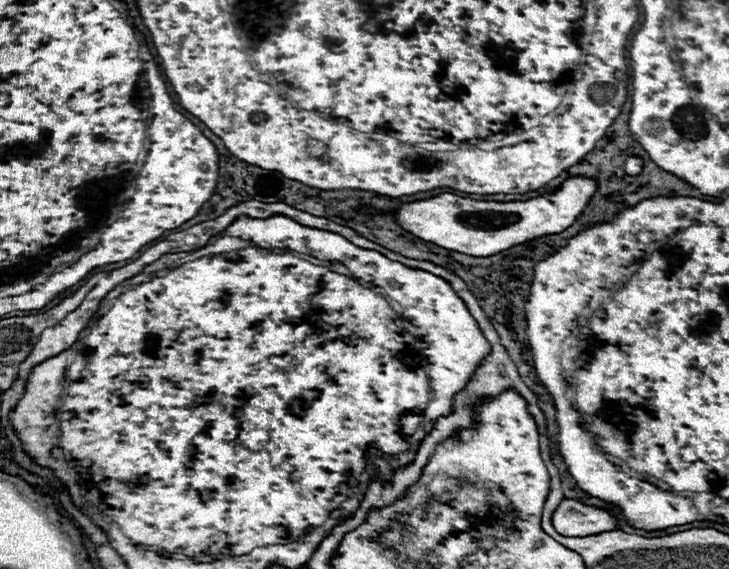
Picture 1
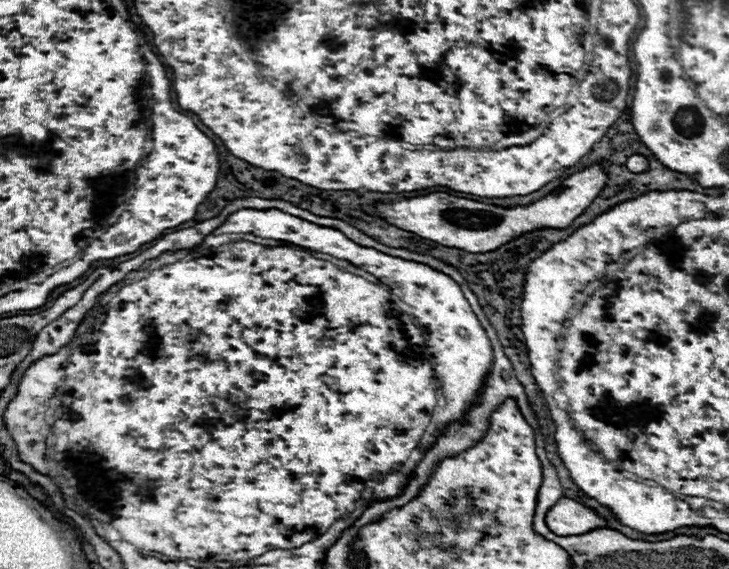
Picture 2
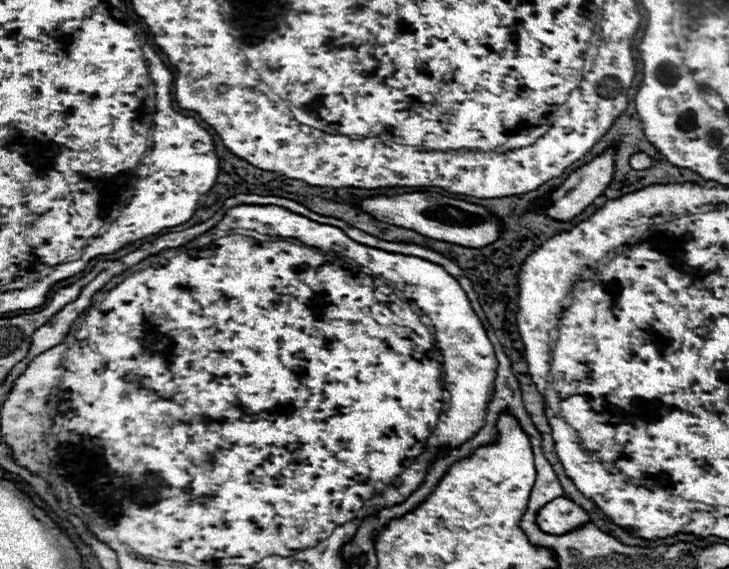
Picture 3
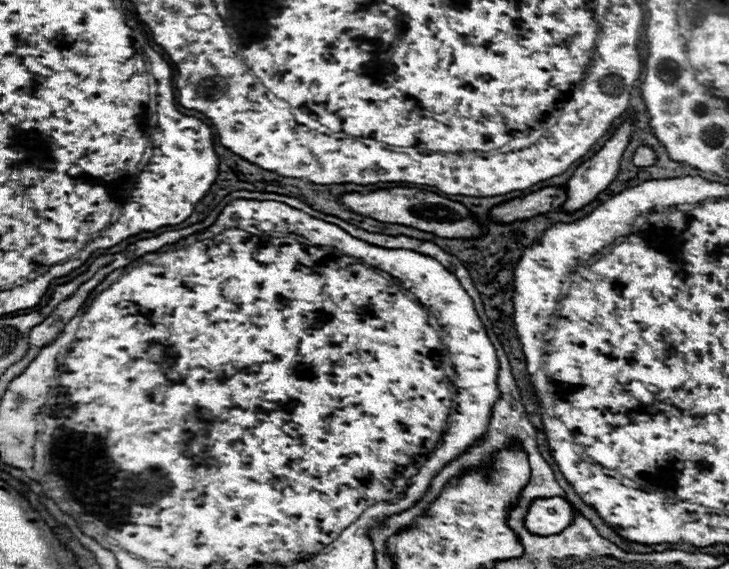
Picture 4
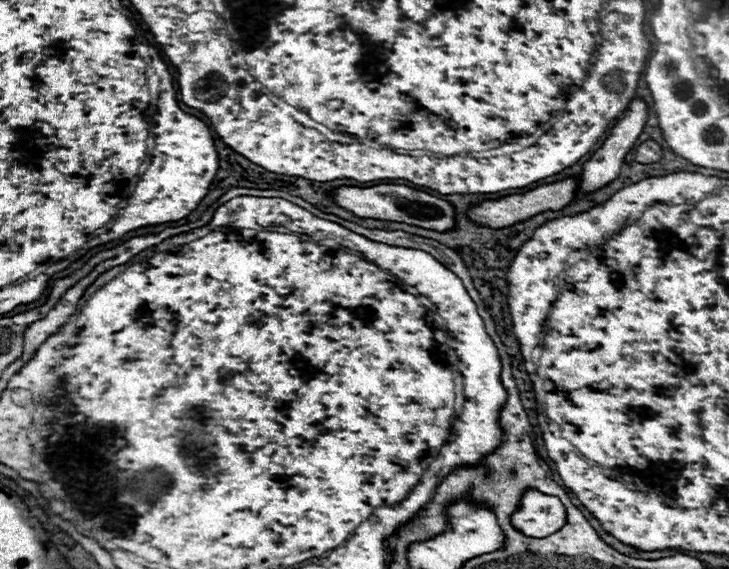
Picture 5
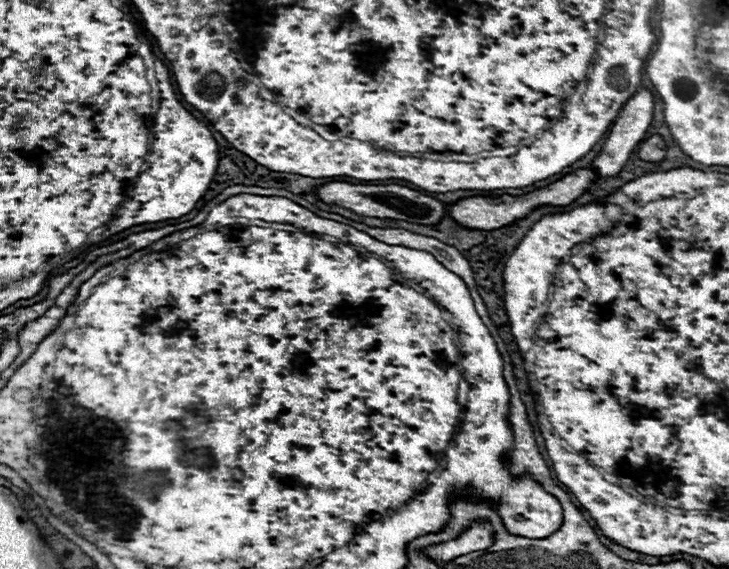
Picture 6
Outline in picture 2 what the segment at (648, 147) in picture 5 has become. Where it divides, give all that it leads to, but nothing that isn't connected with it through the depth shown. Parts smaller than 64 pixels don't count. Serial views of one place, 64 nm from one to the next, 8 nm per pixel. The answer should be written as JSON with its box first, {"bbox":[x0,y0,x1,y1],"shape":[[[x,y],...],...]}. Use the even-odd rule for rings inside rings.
{"bbox":[626,154,648,172],"shape":[[[634,154],[634,156],[630,156],[628,158],[628,162],[626,162],[626,168],[630,170],[630,172],[644,172],[644,170],[648,170],[648,158],[644,158],[644,156],[640,156],[640,154]]]}

